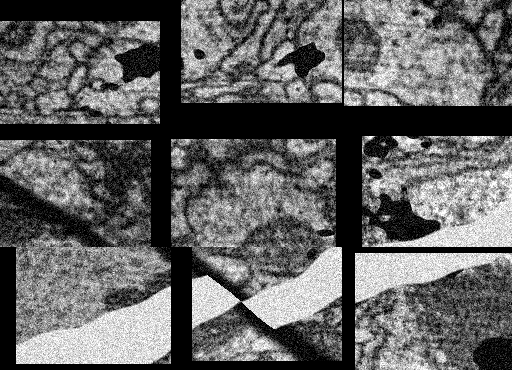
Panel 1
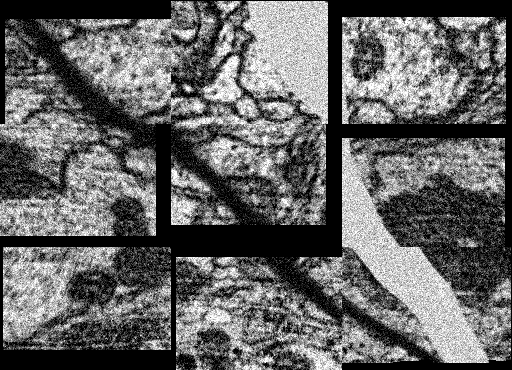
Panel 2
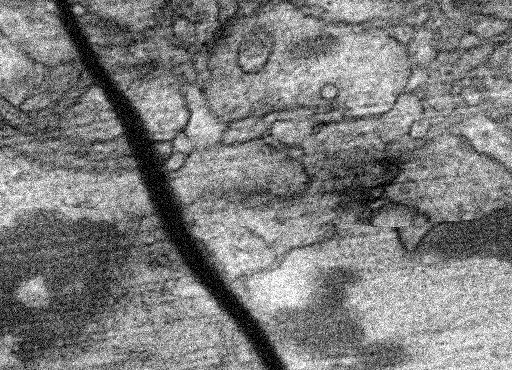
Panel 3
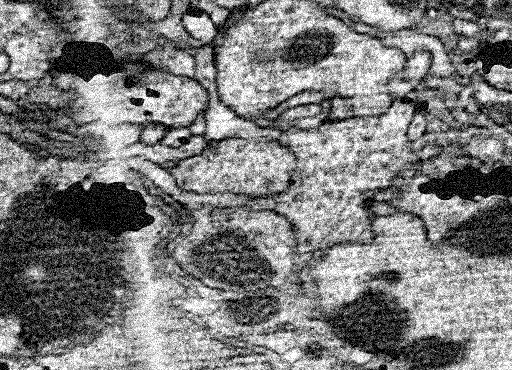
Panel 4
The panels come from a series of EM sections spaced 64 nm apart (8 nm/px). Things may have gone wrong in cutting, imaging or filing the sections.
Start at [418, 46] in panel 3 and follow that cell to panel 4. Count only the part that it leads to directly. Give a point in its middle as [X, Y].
[416, 68]

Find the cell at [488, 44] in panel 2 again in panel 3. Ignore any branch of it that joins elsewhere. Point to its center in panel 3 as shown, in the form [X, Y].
[56, 81]

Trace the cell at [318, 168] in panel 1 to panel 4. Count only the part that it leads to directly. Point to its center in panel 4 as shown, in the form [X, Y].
[260, 167]

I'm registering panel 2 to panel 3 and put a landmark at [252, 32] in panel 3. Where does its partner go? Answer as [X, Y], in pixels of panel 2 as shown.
[186, 5]

